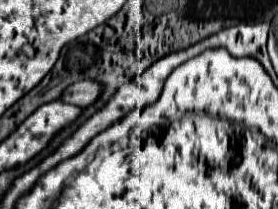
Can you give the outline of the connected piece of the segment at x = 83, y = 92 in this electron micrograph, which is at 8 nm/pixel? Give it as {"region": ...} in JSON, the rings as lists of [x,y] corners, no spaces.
{"region":[[[81,80],[81,82],[75,82],[73,86],[69,86],[61,98],[69,104],[79,106],[79,108],[87,108],[87,106],[95,104],[99,96],[101,96],[101,84],[99,82]]]}

